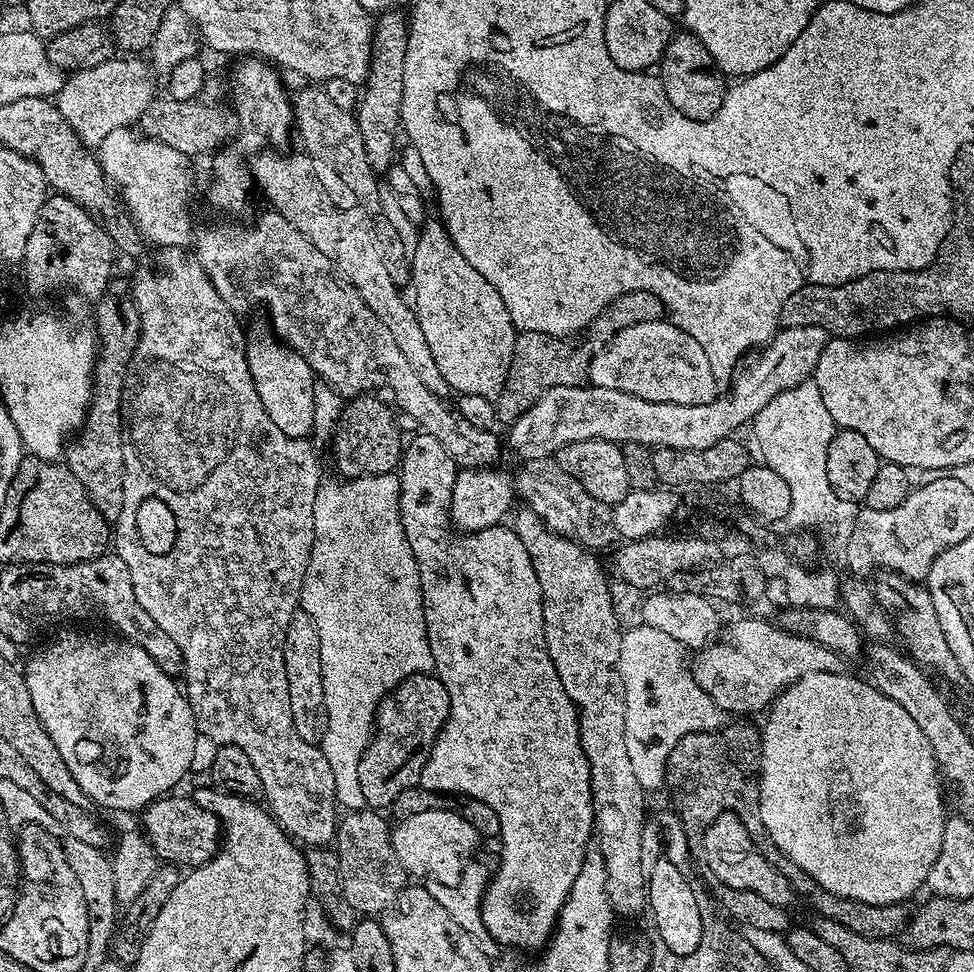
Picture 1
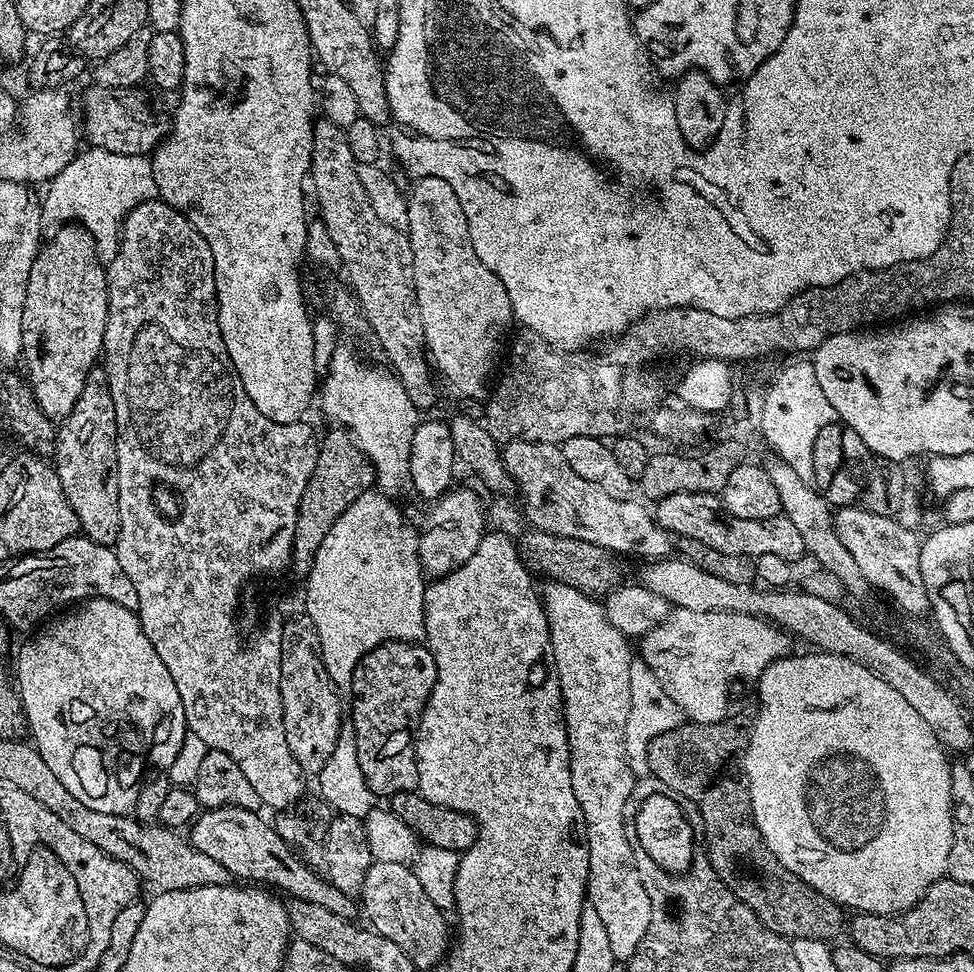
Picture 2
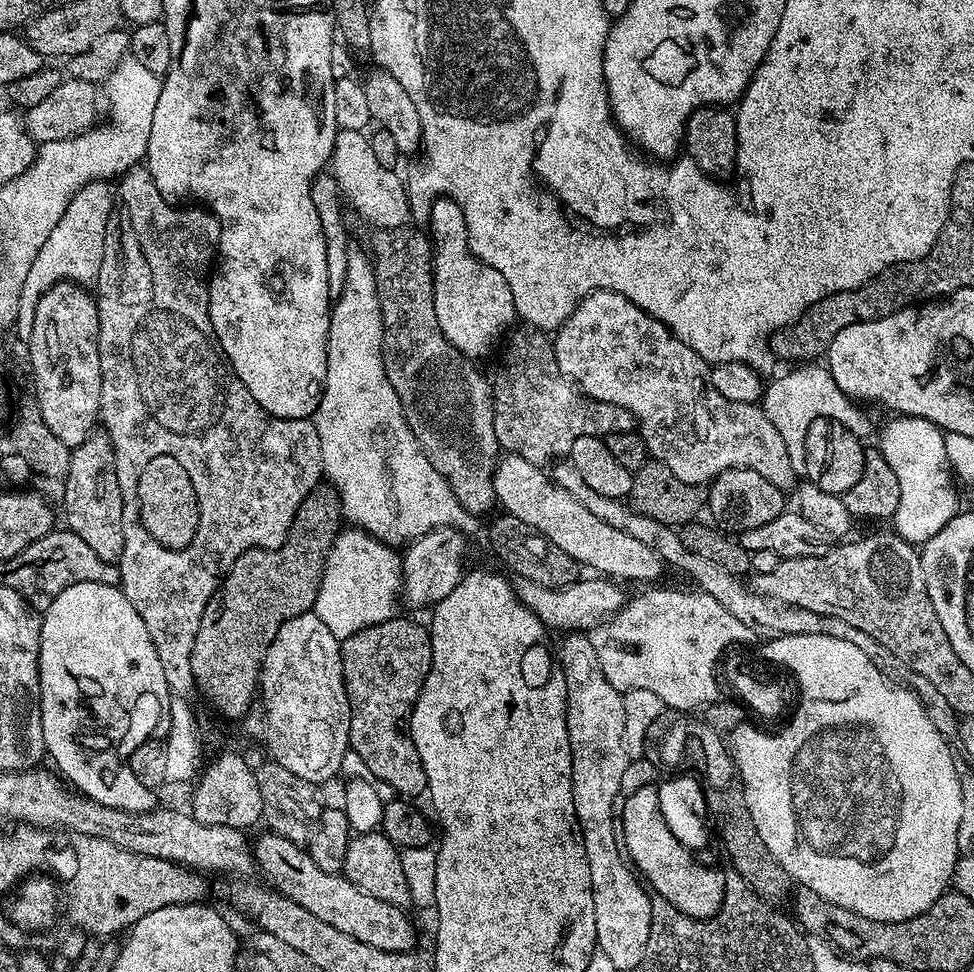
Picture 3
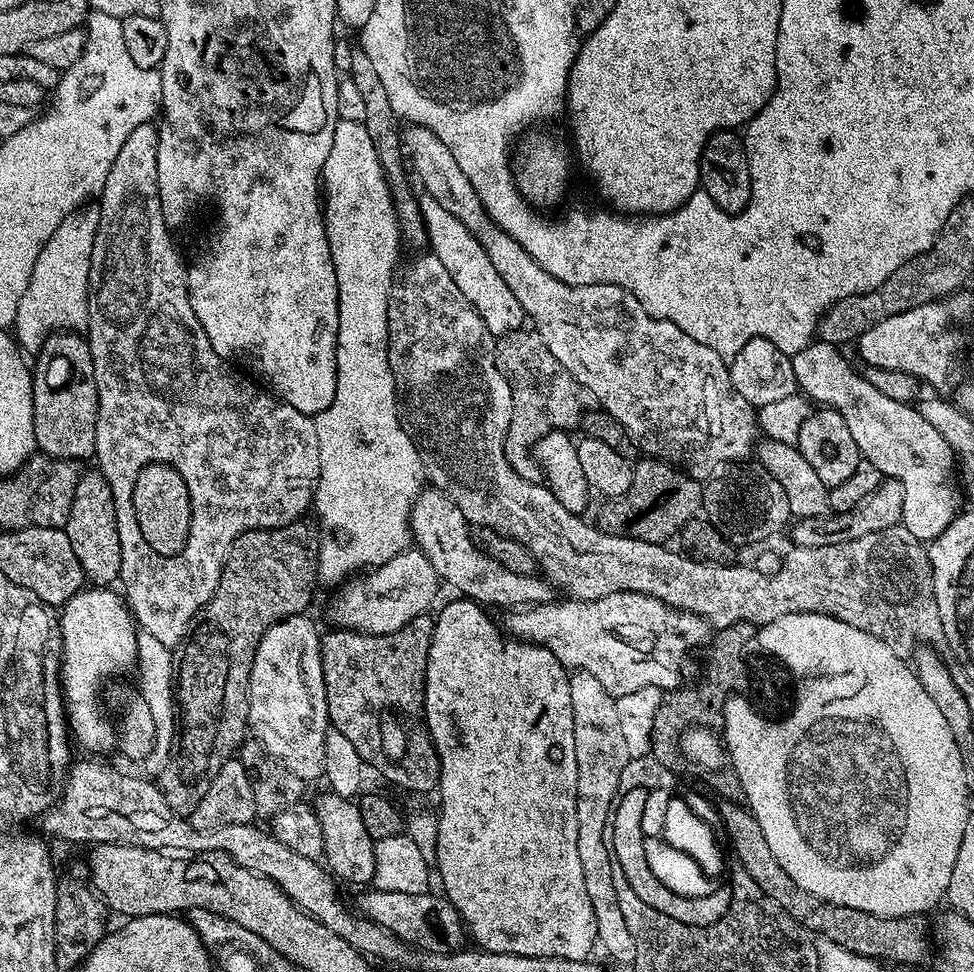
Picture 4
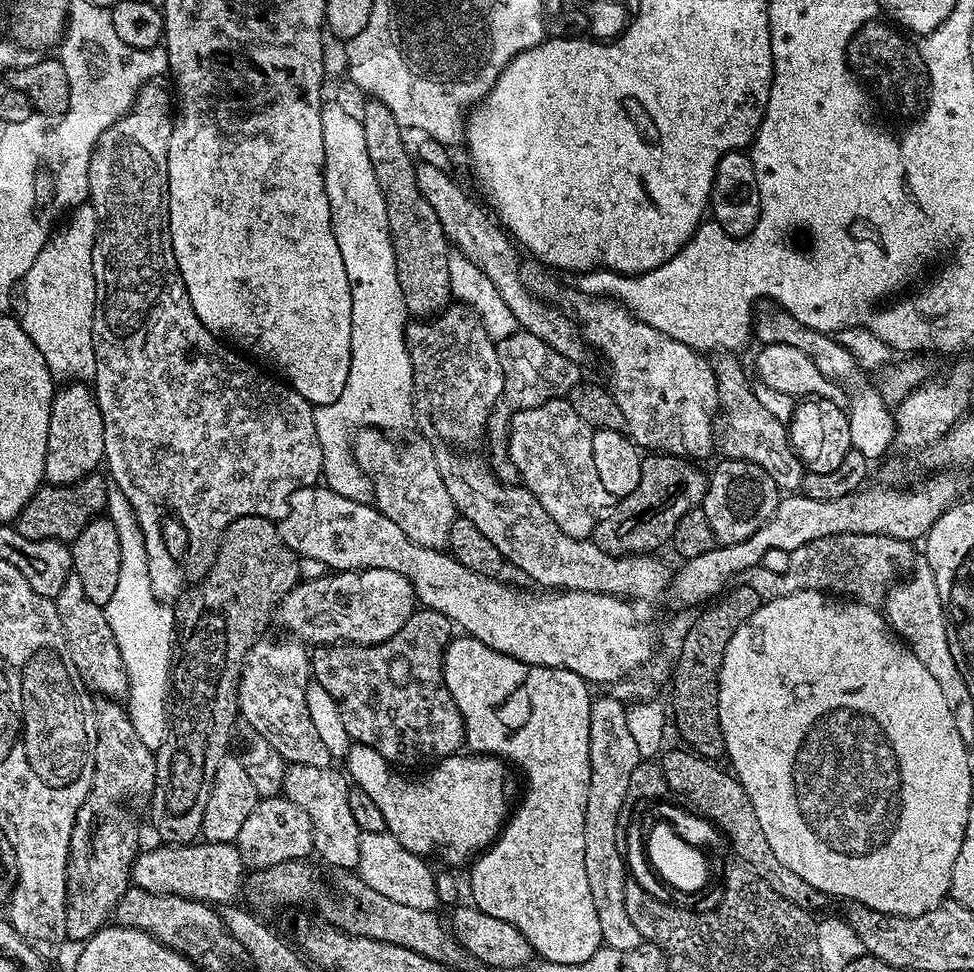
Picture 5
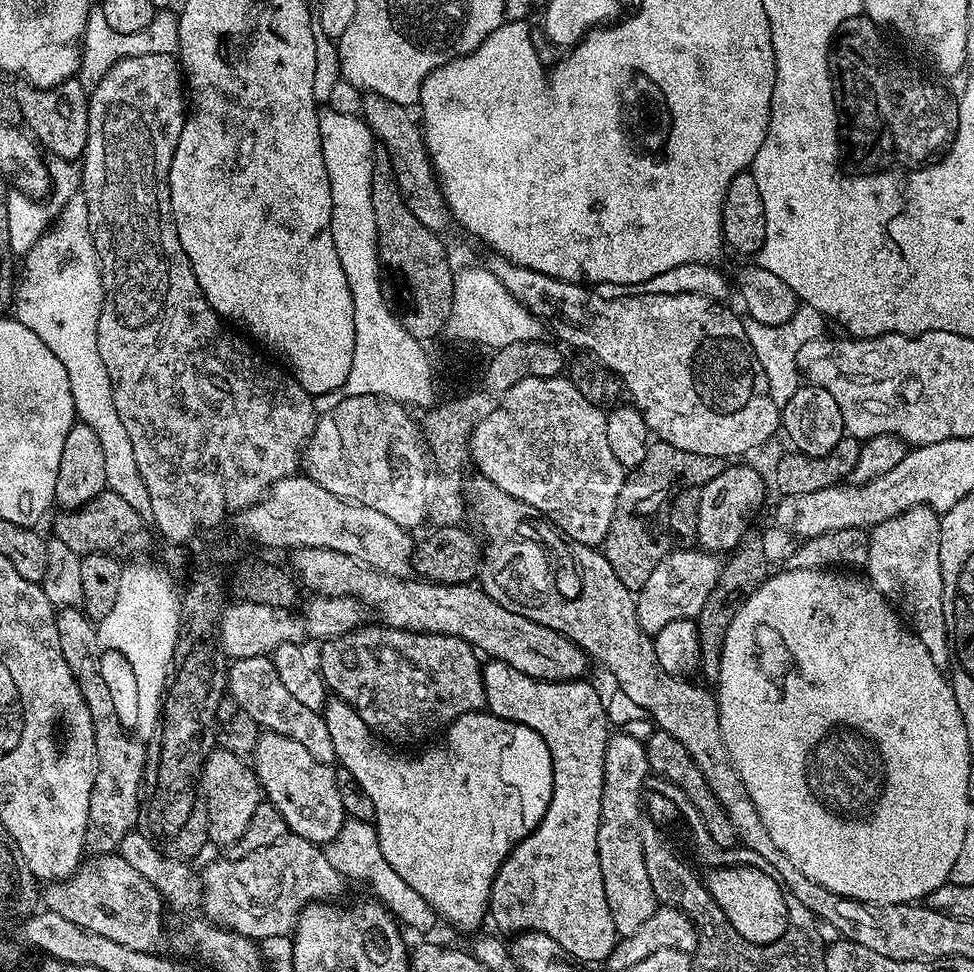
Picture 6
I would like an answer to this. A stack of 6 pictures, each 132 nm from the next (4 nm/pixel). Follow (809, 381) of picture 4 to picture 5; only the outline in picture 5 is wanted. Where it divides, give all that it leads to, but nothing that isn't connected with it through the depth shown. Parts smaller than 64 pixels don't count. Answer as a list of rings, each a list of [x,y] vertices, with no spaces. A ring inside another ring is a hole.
[[[779,306],[761,307],[754,316],[754,336],[761,345],[765,344],[789,344],[795,348],[801,348],[814,362],[815,366],[829,380],[840,384],[852,384],[852,405],[847,405],[848,421],[850,422],[850,442],[852,451],[865,456],[869,462],[881,459],[880,455],[889,447],[893,447],[896,439],[896,418],[893,409],[880,394],[880,389],[875,383],[867,384],[864,381],[865,373],[849,350],[840,346],[835,335],[826,332],[815,332],[804,328],[798,318],[784,311]]]

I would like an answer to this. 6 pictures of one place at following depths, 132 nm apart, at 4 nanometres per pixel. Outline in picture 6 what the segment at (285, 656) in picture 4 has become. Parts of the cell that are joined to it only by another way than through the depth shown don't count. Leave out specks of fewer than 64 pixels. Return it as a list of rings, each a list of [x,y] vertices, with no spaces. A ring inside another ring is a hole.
[[[255,656],[254,658],[242,658],[232,660],[228,666],[227,691],[254,718],[261,729],[269,732],[277,732],[294,742],[306,746],[310,754],[323,764],[335,765],[337,763],[334,750],[334,738],[330,738],[330,730],[326,726],[321,713],[302,706],[302,702],[296,701],[282,686],[282,678],[278,678],[278,670],[274,670],[271,659],[268,656]]]

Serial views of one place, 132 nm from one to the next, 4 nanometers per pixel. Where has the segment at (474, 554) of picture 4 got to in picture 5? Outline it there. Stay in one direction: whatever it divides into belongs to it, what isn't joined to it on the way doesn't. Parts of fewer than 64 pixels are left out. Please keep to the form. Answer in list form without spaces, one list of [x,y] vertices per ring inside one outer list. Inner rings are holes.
[[[365,426],[352,440],[352,456],[372,481],[375,507],[386,514],[406,538],[427,548],[443,549],[458,513],[450,498],[450,490],[446,490],[446,482],[442,482],[442,474],[438,474],[434,450],[423,438],[415,438],[399,448],[388,436],[391,435],[387,431]]]

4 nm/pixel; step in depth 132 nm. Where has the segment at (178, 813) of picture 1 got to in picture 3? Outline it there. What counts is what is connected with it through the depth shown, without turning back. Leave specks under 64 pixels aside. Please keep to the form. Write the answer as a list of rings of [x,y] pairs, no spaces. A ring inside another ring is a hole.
[[[276,832],[258,837],[254,840],[254,864],[275,891],[298,902],[302,910],[310,910],[314,918],[334,926],[334,930],[342,930],[342,934],[350,934],[350,938],[358,938],[358,942],[366,942],[366,946],[374,946],[374,950],[411,952],[417,947],[416,928],[405,909],[358,890],[354,882],[339,872],[326,874],[326,870],[321,870],[314,862],[312,855],[294,841]]]

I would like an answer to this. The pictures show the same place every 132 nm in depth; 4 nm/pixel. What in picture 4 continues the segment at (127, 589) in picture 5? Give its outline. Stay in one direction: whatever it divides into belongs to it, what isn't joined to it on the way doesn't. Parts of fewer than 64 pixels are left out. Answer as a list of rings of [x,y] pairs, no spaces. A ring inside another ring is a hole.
[[[140,630],[136,633],[135,671],[140,671],[140,697],[150,706],[150,715],[154,718],[154,750],[142,762],[142,768],[149,777],[159,778],[166,762],[172,757],[174,741],[178,736],[178,705],[174,695],[174,652],[163,645],[154,634]]]

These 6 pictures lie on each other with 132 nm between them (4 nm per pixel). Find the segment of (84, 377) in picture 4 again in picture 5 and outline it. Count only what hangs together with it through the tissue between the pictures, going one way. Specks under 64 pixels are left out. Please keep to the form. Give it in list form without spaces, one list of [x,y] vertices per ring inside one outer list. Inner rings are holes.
[[[68,382],[57,387],[50,406],[50,434],[46,434],[45,481],[73,484],[89,472],[97,471],[104,463],[102,410],[95,391],[84,382]]]

